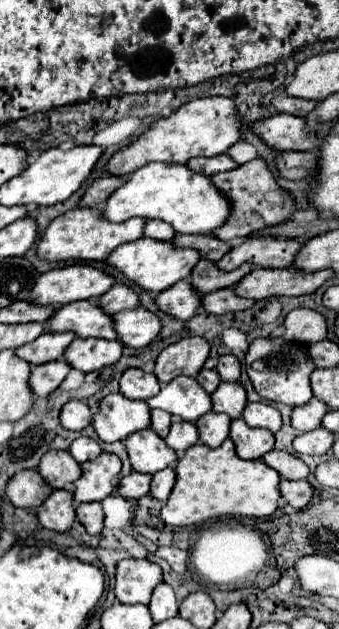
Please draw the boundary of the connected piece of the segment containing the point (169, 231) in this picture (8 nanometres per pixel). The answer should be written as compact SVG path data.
M149 220L143 234L155 240L171 240L175 236L175 230L171 228L171 224L165 224L163 220Z

